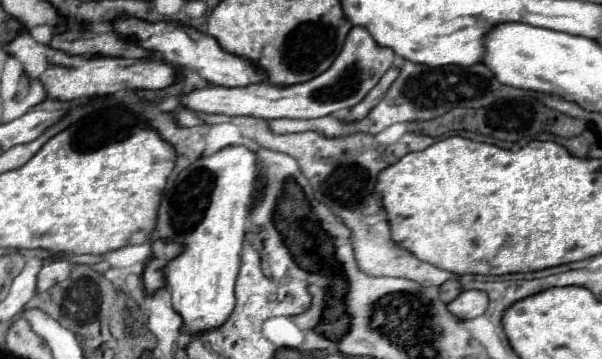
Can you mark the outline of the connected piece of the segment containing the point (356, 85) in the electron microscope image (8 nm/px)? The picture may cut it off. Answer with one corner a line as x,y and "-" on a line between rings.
351,28
341,54
335,58
333,66
323,74
293,86
275,86
269,82
251,84
243,88
223,88
209,86
201,90
193,90
187,96
179,96
179,104
187,106
195,112
209,114
227,114
227,116
253,116
263,120
273,118
321,118
335,114
343,108
351,108
359,104
367,92
379,82
379,78
391,68
395,52
391,48
379,46
365,28

